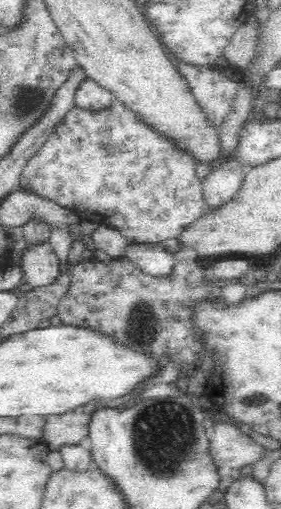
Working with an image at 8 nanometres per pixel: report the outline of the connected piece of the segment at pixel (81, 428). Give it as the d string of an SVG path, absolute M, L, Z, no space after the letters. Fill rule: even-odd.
M97 401L75 408L63 415L49 415L44 426L42 441L50 450L79 445L83 438L90 436L90 422L99 411L110 407L110 403Z

